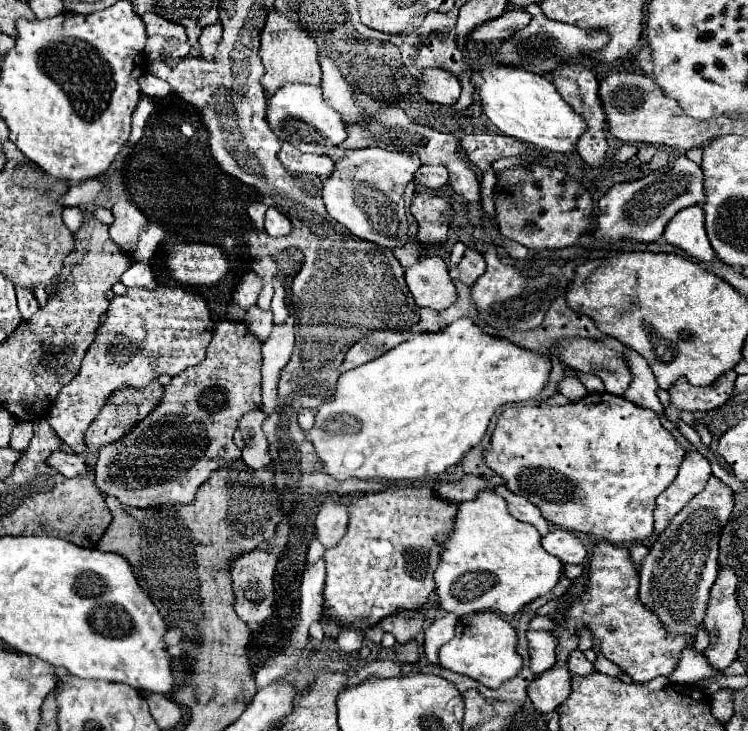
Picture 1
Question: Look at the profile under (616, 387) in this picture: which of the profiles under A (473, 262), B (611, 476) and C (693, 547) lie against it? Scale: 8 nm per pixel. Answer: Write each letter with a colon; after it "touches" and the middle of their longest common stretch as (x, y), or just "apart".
A: apart
B: touches (612, 394)
C: apart

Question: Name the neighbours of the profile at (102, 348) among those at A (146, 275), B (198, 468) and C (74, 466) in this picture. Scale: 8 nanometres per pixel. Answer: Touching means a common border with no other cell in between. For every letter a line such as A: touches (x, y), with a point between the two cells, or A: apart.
A: touches (143, 286)
B: touches (202, 360)
C: touches (75, 452)

